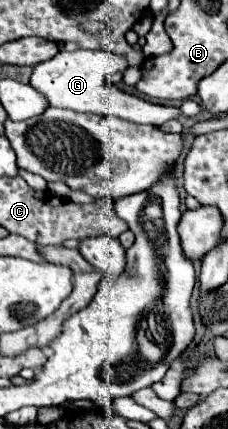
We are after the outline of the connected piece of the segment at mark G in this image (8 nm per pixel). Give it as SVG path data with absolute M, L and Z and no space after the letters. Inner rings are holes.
M87 49L59 51L53 59L47 59L33 67L29 85L35 87L47 99L49 107L61 107L61 109L71 109L79 113L113 115L113 117L133 121L133 123L153 123L157 127L169 119L183 119L183 113L179 107L155 105L141 97L125 93L121 89L113 89L107 83L107 77L117 71L123 73L125 69L127 69L127 61L107 51L87 51Z

